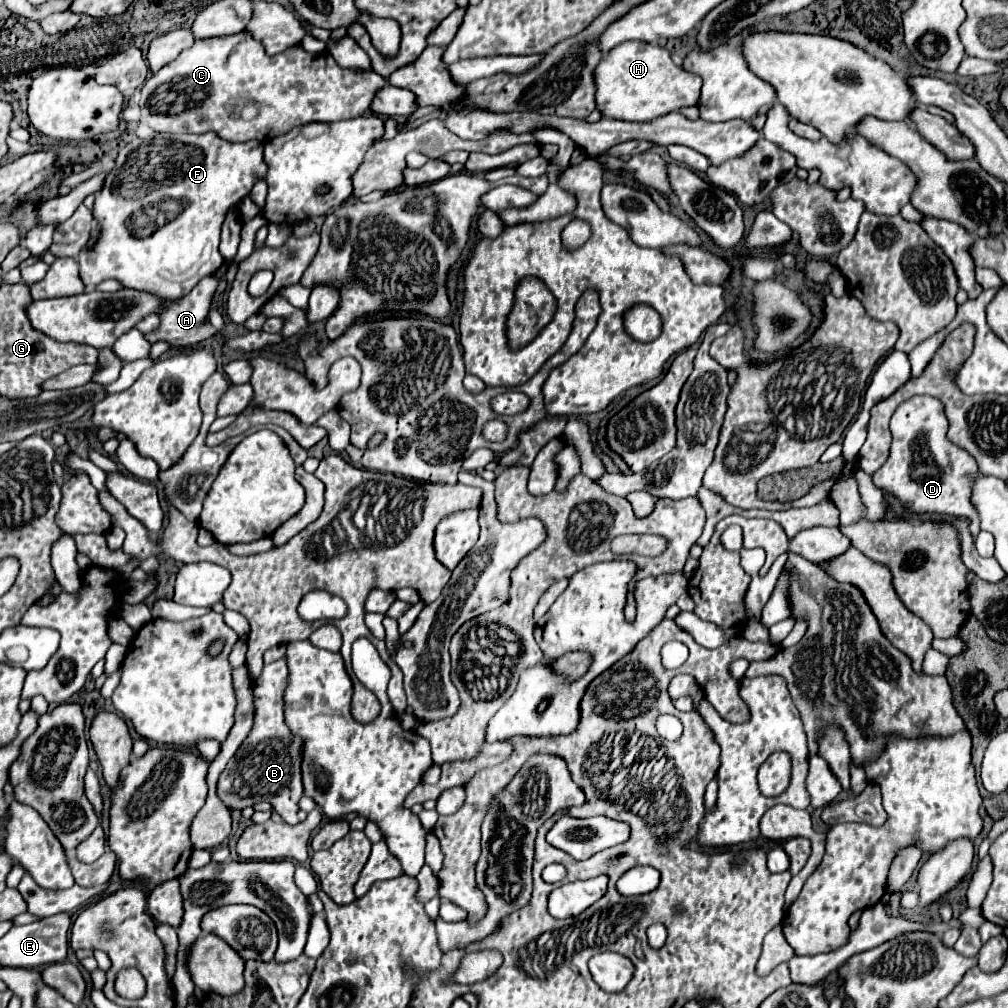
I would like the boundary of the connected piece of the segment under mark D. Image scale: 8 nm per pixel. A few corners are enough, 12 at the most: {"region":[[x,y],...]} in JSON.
{"region":[[943,404],[891,418],[873,474],[911,512],[977,518],[975,458],[947,438]]}

